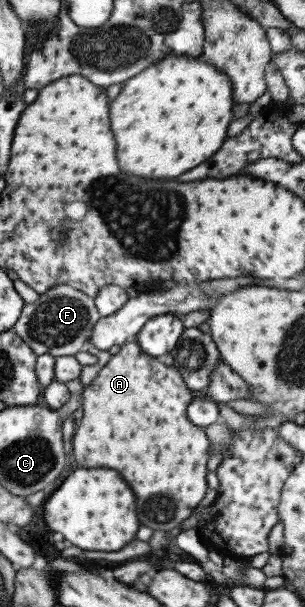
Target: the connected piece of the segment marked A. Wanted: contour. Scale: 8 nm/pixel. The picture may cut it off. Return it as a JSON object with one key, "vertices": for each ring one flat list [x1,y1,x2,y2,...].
{"vertices":[[127,340,111,351,107,363,91,382,82,388,81,420,72,432,73,458,79,466,83,464,85,468,101,466,117,470,135,494,137,522,151,530,167,532,181,524,185,518,189,518,191,510,199,504,208,487,205,466,209,442,204,429,193,426,185,416,185,408,191,399,191,391,175,367,166,366,157,357,148,356,133,340]]}

